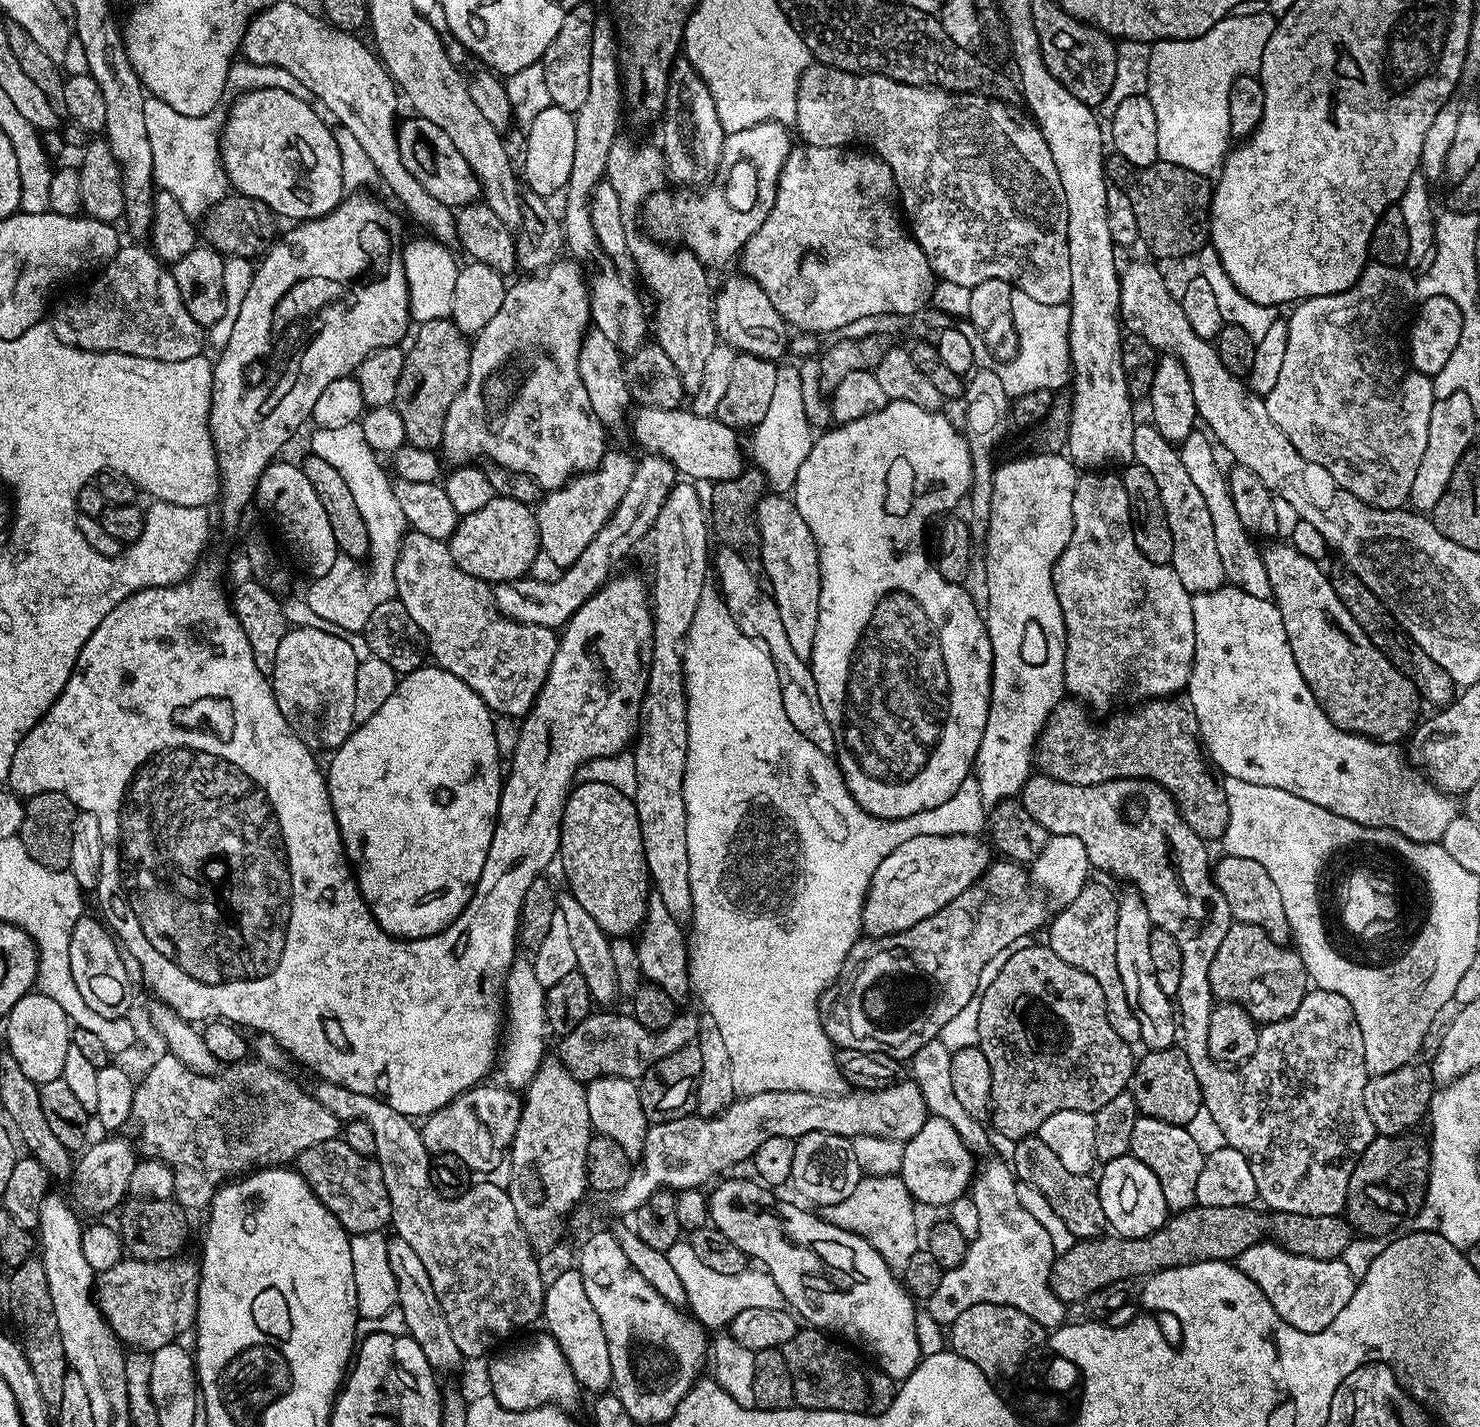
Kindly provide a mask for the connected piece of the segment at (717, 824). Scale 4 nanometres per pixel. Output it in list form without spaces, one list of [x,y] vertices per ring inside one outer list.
[[[705,583],[702,590],[702,598],[698,598],[698,610],[694,612],[694,622],[690,624],[688,639],[684,641],[682,655],[684,658],[684,692],[688,695],[688,757],[686,758],[686,770],[684,771],[684,805],[686,806],[686,854],[690,854],[690,894],[692,895],[690,928],[691,924],[693,928],[693,932],[691,928],[690,943],[688,945],[688,979],[691,987],[695,991],[696,988],[700,991],[700,1000],[704,1003],[703,1011],[714,1018],[714,1022],[722,1034],[726,1051],[730,1054],[730,1071],[734,1074],[734,1090],[740,1096],[766,1094],[770,1090],[802,1090],[806,1094],[818,1094],[819,1096],[834,1096],[843,1093],[846,1083],[836,1065],[837,1049],[833,1047],[830,1038],[827,1037],[826,1030],[823,1029],[823,1022],[820,1021],[820,996],[832,984],[836,983],[837,977],[843,969],[843,964],[846,962],[848,951],[854,946],[856,940],[862,936],[860,919],[864,909],[864,896],[868,892],[870,882],[874,878],[874,870],[878,870],[878,866],[882,866],[882,858],[886,858],[886,854],[898,850],[898,846],[902,846],[902,842],[910,842],[910,838],[918,838],[919,836],[953,836],[954,834],[975,836],[983,833],[986,828],[986,801],[982,798],[980,784],[974,778],[966,779],[960,785],[959,792],[955,796],[951,796],[946,802],[942,802],[942,806],[934,806],[934,810],[918,810],[918,814],[910,814],[910,818],[902,818],[901,820],[883,820],[877,816],[871,816],[866,810],[862,810],[862,806],[858,806],[858,802],[854,802],[854,798],[850,794],[843,776],[840,774],[840,765],[836,763],[829,753],[818,750],[818,746],[814,746],[804,734],[796,729],[794,722],[790,722],[790,718],[786,718],[786,706],[782,706],[782,690],[778,682],[778,670],[774,670],[774,662],[770,658],[767,648],[759,640],[753,640],[748,633],[743,632],[738,627],[730,614],[723,593],[715,583]]]

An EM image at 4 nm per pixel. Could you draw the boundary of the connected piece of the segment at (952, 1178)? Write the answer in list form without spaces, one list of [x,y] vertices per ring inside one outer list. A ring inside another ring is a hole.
[[[929,1115],[922,1130],[918,1130],[918,1134],[914,1134],[914,1138],[907,1140],[903,1147],[904,1153],[898,1175],[904,1180],[906,1189],[909,1190],[917,1205],[933,1204],[936,1208],[942,1206],[944,1208],[969,1191],[974,1179],[974,1167],[972,1168],[974,1153],[966,1146],[966,1142],[962,1142],[962,1138],[958,1138],[958,1130],[954,1130],[954,1126],[950,1126],[950,1122],[946,1122],[946,1118]]]

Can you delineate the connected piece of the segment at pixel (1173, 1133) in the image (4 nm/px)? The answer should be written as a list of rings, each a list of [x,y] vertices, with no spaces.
[[[1137,1115],[1134,1122],[1134,1130],[1130,1133],[1131,1155],[1136,1156],[1154,1172],[1158,1178],[1158,1185],[1162,1186],[1163,1197],[1166,1198],[1166,1206],[1169,1213],[1184,1212],[1196,1204],[1196,1187],[1198,1186],[1198,1174],[1202,1174],[1205,1149],[1200,1149],[1200,1144],[1188,1133],[1189,1129],[1183,1124],[1171,1124],[1162,1122],[1158,1118]]]

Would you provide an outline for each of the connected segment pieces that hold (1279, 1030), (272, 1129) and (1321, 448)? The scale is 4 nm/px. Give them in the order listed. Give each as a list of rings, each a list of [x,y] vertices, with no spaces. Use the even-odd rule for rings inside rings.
[[[1309,990],[1302,998],[1302,1006],[1290,1014],[1290,1018],[1282,1018],[1273,1024],[1265,1024],[1260,1028],[1258,1034],[1258,1050],[1250,1054],[1246,1062],[1232,1067],[1215,1064],[1210,1058],[1210,1050],[1206,1046],[1207,1027],[1200,1026],[1196,1036],[1192,1036],[1192,1012],[1184,1004],[1174,1004],[1176,1014],[1176,1042],[1175,1047],[1181,1048],[1190,1058],[1190,1070],[1194,1070],[1194,1078],[1198,1078],[1200,1087],[1200,1098],[1203,1111],[1208,1112],[1210,1119],[1216,1123],[1218,1131],[1224,1135],[1223,1143],[1227,1147],[1238,1150],[1250,1164],[1250,1174],[1254,1174],[1254,1186],[1256,1194],[1265,1209],[1273,1212],[1285,1212],[1286,1214],[1326,1214],[1327,1216],[1339,1216],[1344,1212],[1344,1203],[1348,1197],[1348,1187],[1350,1186],[1350,1174],[1354,1174],[1354,1166],[1360,1161],[1360,1155],[1370,1146],[1370,1142],[1378,1135],[1374,1122],[1370,1122],[1370,1114],[1366,1114],[1366,1102],[1364,1101],[1364,1091],[1370,1079],[1370,1073],[1366,1068],[1366,1054],[1364,1053],[1364,1043],[1362,1042],[1362,1030],[1358,1026],[1358,1018],[1342,998],[1342,994],[1333,992],[1322,992],[1319,990]]]
[[[163,1055],[153,1062],[144,1081],[136,1084],[132,1115],[137,1121],[140,1119],[140,1140],[152,1151],[149,1153],[172,1168],[176,1179],[174,1199],[183,1208],[207,1209],[216,1191],[233,1178],[243,1177],[261,1166],[287,1165],[310,1146],[318,1146],[341,1135],[341,1120],[326,1110],[308,1088],[306,1090],[290,1077],[283,1076],[279,1067],[241,1062],[231,1065],[224,1073],[201,1076],[177,1056]]]
[[[1367,263],[1362,270],[1362,274],[1358,278],[1358,282],[1354,287],[1347,288],[1344,292],[1338,294],[1332,294],[1330,296],[1315,296],[1309,300],[1301,300],[1291,309],[1292,316],[1287,317],[1288,321],[1288,337],[1286,338],[1286,358],[1282,362],[1282,371],[1278,374],[1278,383],[1274,385],[1274,390],[1270,390],[1270,394],[1263,397],[1264,405],[1266,406],[1266,414],[1270,414],[1270,418],[1274,422],[1274,426],[1278,426],[1278,430],[1282,430],[1282,434],[1286,434],[1290,438],[1290,442],[1298,450],[1298,454],[1302,454],[1302,458],[1306,458],[1311,464],[1317,464],[1327,470],[1334,478],[1334,482],[1340,488],[1344,488],[1352,496],[1358,497],[1364,504],[1371,504],[1373,508],[1404,508],[1409,503],[1409,496],[1411,494],[1411,487],[1414,481],[1414,474],[1418,473],[1419,462],[1422,460],[1423,450],[1426,447],[1427,430],[1430,423],[1430,410],[1434,403],[1434,397],[1432,394],[1432,385],[1428,382],[1420,382],[1424,384],[1404,384],[1404,379],[1410,376],[1410,365],[1406,359],[1405,349],[1402,347],[1402,333],[1406,328],[1406,317],[1409,315],[1410,309],[1413,307],[1414,301],[1417,299],[1416,295],[1416,282],[1413,273],[1404,272],[1403,267],[1395,268],[1394,266],[1386,266],[1385,264]]]

